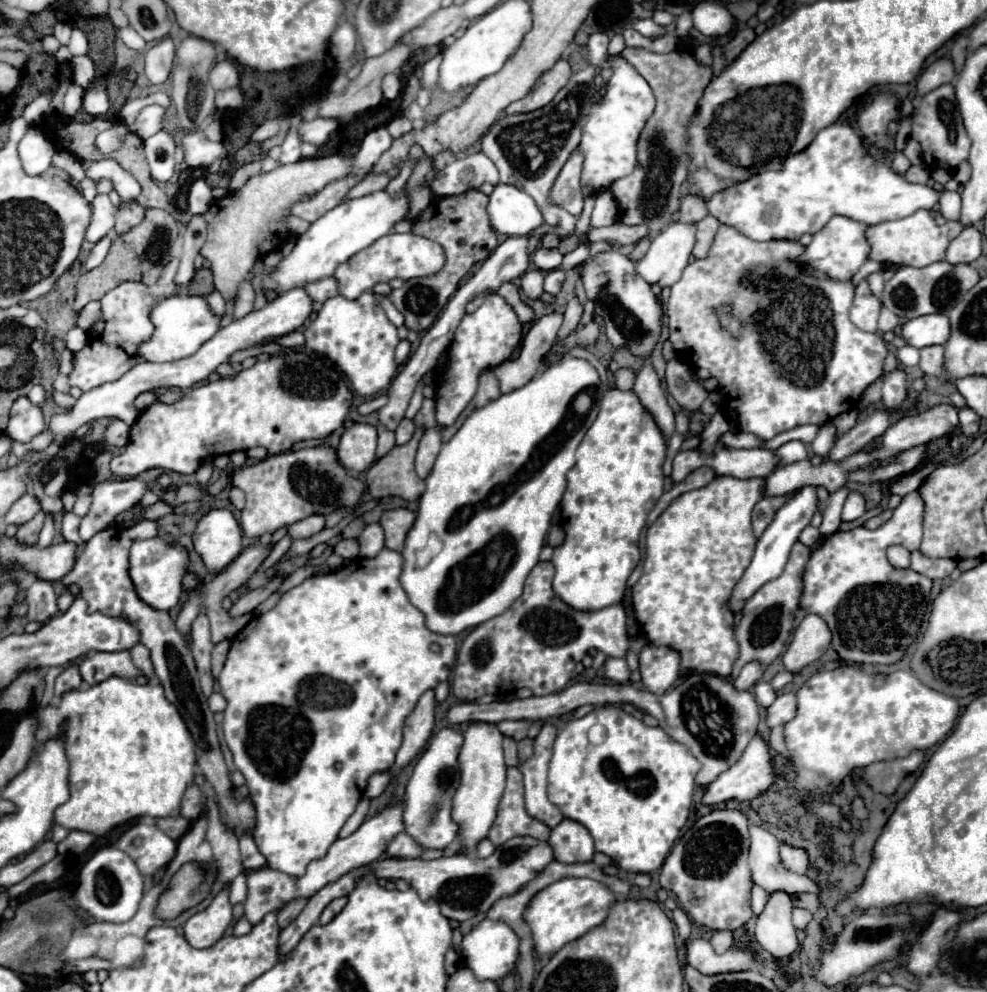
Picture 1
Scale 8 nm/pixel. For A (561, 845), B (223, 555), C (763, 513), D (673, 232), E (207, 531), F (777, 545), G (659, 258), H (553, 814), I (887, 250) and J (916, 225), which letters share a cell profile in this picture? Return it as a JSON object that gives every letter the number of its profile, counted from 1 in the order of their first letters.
{"A":1,"B":2,"C":3,"D":4,"E":2,"F":5,"G":4,"H":6,"I":7,"J":7}

